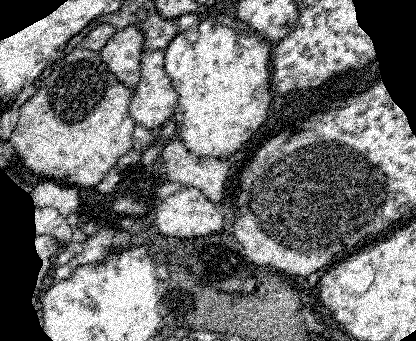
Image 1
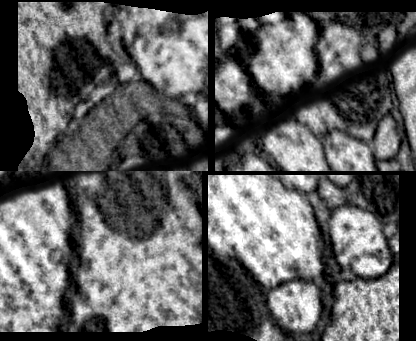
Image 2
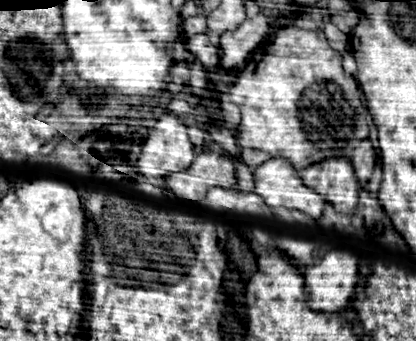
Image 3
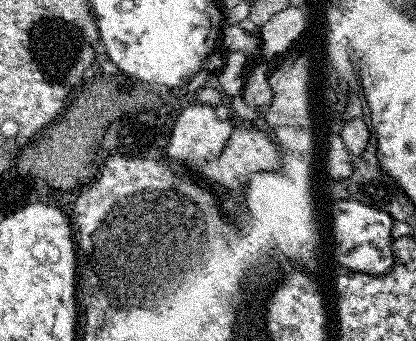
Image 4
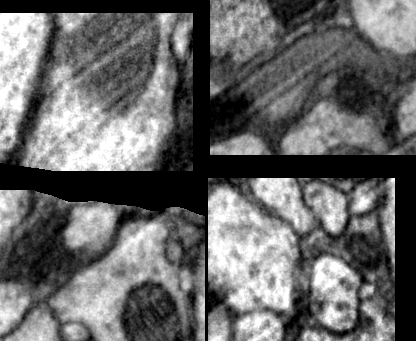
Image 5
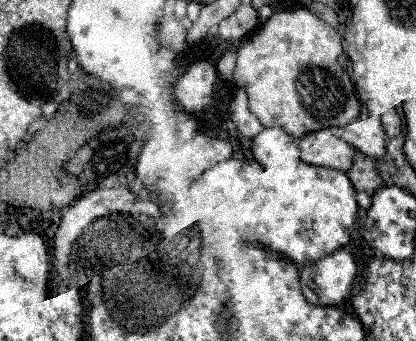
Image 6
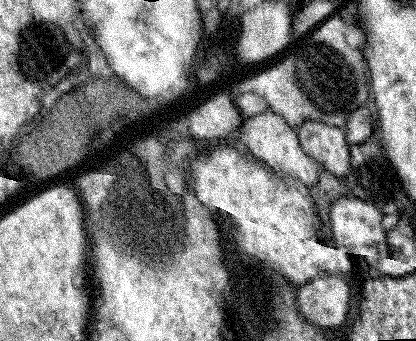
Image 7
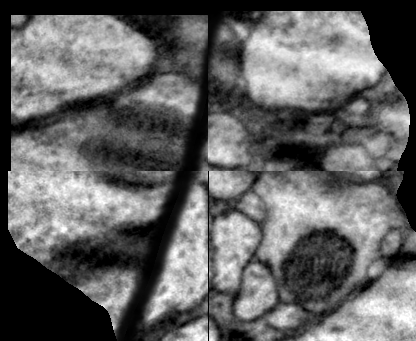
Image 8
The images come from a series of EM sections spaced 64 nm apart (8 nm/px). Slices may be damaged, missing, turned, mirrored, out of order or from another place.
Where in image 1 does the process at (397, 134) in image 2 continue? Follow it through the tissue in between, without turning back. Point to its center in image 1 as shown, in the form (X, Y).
(96, 37)

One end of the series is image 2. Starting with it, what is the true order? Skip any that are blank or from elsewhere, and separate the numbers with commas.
2, 7, 5, 8, 4, 3, 1, 6

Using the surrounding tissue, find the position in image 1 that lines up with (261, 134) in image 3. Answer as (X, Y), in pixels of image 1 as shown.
(118, 141)

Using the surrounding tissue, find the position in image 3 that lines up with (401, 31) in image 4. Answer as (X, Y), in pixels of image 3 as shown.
(402, 55)

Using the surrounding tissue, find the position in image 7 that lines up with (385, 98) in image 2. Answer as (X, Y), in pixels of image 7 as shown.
(363, 92)

